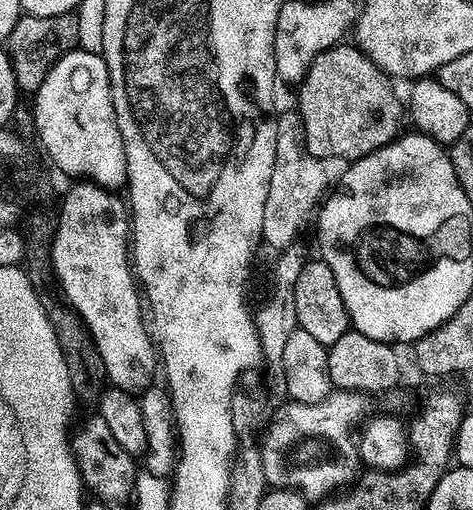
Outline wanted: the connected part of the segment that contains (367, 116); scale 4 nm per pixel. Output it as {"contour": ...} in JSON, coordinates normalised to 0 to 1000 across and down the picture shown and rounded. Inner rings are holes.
{"contour":[[[715,84],[698,96],[685,96],[658,124],[645,153],[632,161],[636,184],[628,190],[626,212],[636,224],[645,292],[658,304],[681,312],[774,308],[778,300],[822,282],[852,253],[852,198],[850,192],[848,198],[839,192],[839,182],[831,176],[833,161],[767,102],[753,106],[755,167],[740,171],[738,200],[729,206],[729,143],[712,135],[712,120],[729,112],[729,92],[727,86]],[[693,190],[696,222],[704,229],[685,229],[687,214],[679,208]]]}

